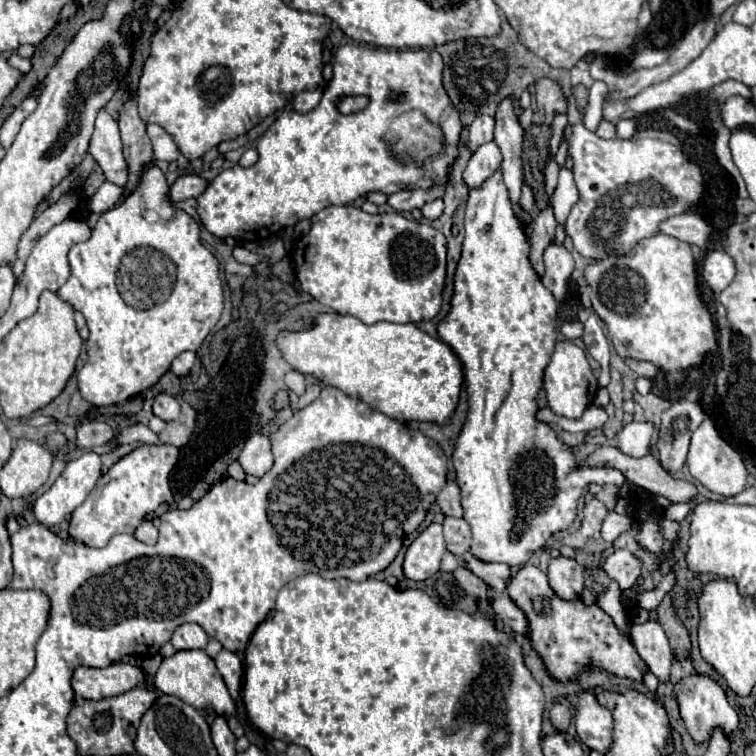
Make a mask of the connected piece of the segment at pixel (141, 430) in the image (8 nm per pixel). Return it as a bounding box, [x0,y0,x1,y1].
[120,424,160,446]

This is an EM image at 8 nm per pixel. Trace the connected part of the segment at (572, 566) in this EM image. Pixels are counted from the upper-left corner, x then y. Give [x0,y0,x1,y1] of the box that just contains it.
[548,558,584,600]

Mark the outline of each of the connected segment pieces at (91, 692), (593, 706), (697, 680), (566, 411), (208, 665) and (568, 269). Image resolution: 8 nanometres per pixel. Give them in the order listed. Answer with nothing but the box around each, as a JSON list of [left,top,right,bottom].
[[72,662,144,700],[574,690,612,754],[674,672,738,742],[544,340,598,418],[154,650,236,716],[542,244,574,302]]

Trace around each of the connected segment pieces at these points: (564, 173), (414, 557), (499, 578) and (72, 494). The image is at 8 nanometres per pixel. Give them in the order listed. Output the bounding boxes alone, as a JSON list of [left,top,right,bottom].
[[552,168,578,244],[404,522,446,580],[464,556,510,592],[32,452,102,526]]

